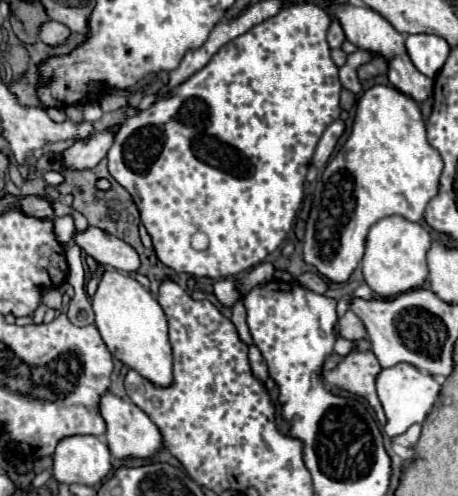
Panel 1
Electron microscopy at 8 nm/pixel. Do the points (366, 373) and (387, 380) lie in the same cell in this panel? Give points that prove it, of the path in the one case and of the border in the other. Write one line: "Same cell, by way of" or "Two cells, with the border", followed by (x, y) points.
Two cells, with the border (382, 369), (381, 373), (377, 376), (376, 387), (379, 400), (387, 417), (387, 425), (383, 428)

